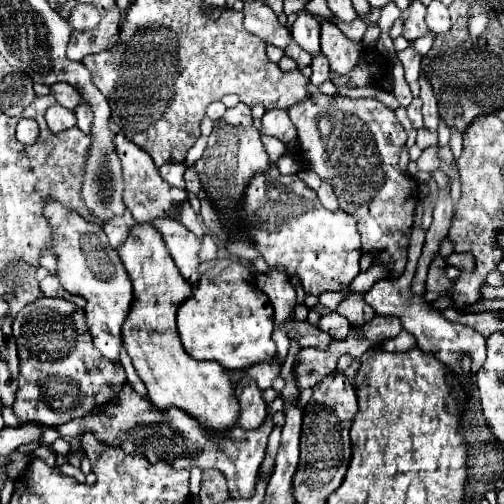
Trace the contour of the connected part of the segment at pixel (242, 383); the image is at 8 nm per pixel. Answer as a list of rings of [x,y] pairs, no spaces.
[[[242,377],[236,385],[236,397],[240,401],[238,425],[244,429],[260,427],[266,419],[266,403],[256,381],[250,377]]]

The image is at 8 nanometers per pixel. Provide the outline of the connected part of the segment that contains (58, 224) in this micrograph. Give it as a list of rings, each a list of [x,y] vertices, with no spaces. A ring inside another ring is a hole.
[[[56,201],[44,207],[44,215],[54,229],[54,253],[58,257],[58,279],[68,293],[86,299],[86,321],[94,347],[110,361],[120,363],[122,323],[132,303],[132,283],[118,257],[118,251],[108,245],[108,237],[102,227],[84,221],[80,215],[68,211]]]

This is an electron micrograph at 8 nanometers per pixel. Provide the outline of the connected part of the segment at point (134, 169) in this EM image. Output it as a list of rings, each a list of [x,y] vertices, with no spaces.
[[[112,139],[116,147],[116,155],[122,165],[122,179],[124,179],[124,205],[130,209],[136,223],[148,223],[156,217],[170,217],[172,205],[186,199],[184,189],[170,187],[156,171],[156,165],[148,153],[144,153],[138,145],[128,139]]]

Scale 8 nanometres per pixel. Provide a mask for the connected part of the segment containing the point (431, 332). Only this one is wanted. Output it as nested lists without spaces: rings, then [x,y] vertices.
[[[416,227],[412,229],[412,235],[410,235],[410,249],[408,249],[408,265],[406,265],[406,271],[402,273],[400,279],[396,281],[388,281],[388,279],[380,279],[372,285],[372,289],[368,289],[364,293],[364,301],[378,313],[378,315],[396,315],[400,317],[402,321],[402,327],[406,331],[410,331],[416,341],[418,341],[418,349],[426,351],[426,353],[436,353],[436,359],[440,359],[448,369],[454,371],[454,375],[458,377],[460,385],[464,389],[468,389],[468,379],[464,377],[462,373],[462,357],[468,355],[472,359],[472,369],[470,369],[470,377],[474,377],[480,367],[484,365],[486,361],[486,339],[476,333],[474,329],[466,327],[466,325],[460,325],[460,323],[450,323],[446,321],[440,311],[432,309],[430,303],[426,303],[422,297],[414,297],[410,293],[410,281],[414,277],[414,271],[416,271],[416,265],[418,265],[418,259],[420,259],[420,253],[422,253],[422,245],[424,245],[424,229],[422,227]]]

